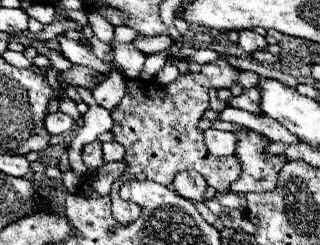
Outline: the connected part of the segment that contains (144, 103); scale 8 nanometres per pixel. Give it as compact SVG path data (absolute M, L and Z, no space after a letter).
M226 60L204 64L198 74L182 74L176 82L168 86L130 80L122 104L112 110L114 140L126 148L124 160L128 162L128 170L118 180L120 186L122 182L132 178L154 180L158 184L170 186L176 174L184 170L196 170L212 188L216 188L218 192L226 192L228 184L238 178L238 158L210 156L202 140L202 132L196 124L202 118L204 110L210 106L208 90L230 88L234 82L238 82L238 72Z

